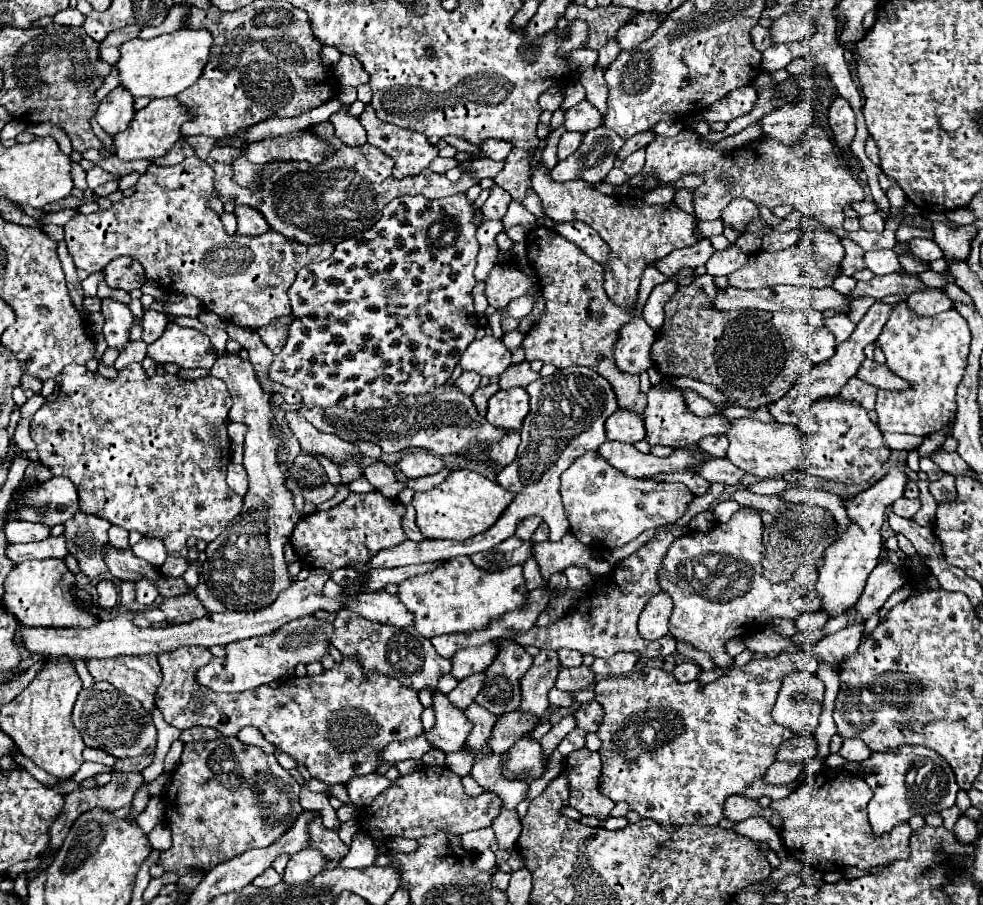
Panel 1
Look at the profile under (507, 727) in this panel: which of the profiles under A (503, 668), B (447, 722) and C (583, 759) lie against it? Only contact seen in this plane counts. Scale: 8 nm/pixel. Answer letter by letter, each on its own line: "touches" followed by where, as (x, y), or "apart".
A: touches (506, 712)
B: apart
C: apart

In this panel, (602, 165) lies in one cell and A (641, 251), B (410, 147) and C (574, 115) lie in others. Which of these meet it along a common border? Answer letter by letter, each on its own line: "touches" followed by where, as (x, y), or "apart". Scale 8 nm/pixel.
A: touches (569, 179)
B: apart
C: touches (594, 128)

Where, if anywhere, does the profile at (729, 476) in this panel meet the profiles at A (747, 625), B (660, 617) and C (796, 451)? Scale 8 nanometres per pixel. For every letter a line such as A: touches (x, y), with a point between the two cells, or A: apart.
A: apart
B: apart
C: touches (735, 465)

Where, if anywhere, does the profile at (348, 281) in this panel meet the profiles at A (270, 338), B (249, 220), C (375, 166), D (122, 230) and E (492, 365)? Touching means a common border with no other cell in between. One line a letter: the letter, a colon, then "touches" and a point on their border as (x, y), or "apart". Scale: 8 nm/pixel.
A: touches (285, 335)
B: apart
C: touches (388, 203)
D: touches (299, 271)
E: touches (464, 350)

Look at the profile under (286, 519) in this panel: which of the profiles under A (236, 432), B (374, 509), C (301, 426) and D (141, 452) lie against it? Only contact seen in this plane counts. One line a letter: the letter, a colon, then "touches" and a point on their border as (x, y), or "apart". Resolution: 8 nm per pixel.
A: touches (246, 430)
B: touches (294, 528)
C: touches (291, 432)
D: touches (228, 393)

